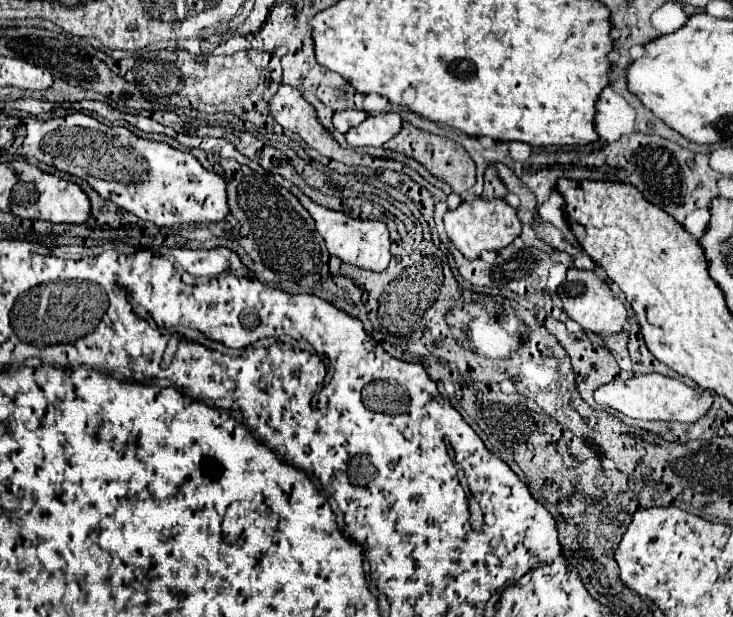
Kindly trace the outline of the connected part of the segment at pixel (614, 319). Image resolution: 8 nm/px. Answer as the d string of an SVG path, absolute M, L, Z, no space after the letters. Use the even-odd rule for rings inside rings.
M569 269L567 279L557 289L557 295L563 301L563 311L569 315L569 319L577 321L585 331L597 333L601 337L615 335L623 331L623 325L629 319L625 303L609 289L609 285L595 275L595 271L581 271L581 269Z

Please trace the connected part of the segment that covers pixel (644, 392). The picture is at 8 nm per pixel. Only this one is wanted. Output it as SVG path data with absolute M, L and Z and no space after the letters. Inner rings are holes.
M659 373L631 377L627 381L613 381L595 391L595 401L599 407L611 407L631 419L645 419L645 421L681 421L681 423L695 423L701 419L713 405L713 397L709 393L697 391L687 387L677 379L663 377Z

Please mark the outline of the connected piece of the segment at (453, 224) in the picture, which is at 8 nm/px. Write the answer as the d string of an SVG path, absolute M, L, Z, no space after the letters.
M477 197L473 201L463 201L455 211L445 213L443 223L451 243L467 259L479 259L483 251L501 251L521 235L521 221L517 217L517 211L509 207L503 199L487 201Z

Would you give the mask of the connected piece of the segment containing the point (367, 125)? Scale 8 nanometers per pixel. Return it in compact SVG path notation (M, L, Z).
M379 113L369 115L361 125L351 127L345 133L345 139L353 147L381 147L401 131L399 113Z

